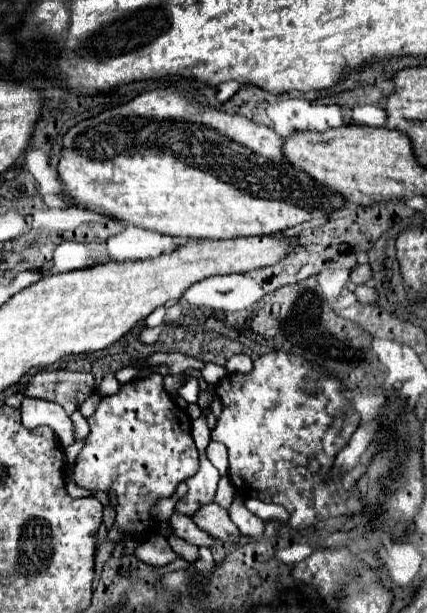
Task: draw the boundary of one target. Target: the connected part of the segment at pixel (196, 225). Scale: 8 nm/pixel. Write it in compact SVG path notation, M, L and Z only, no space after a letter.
M151 90L151 92L145 92L137 98L133 98L131 102L127 102L123 106L109 108L95 118L75 124L63 138L63 150L61 150L61 160L59 160L59 180L65 188L65 192L73 200L77 200L77 204L81 204L83 208L99 208L107 216L121 220L125 224L135 224L135 226L141 226L147 230L157 230L161 234L181 236L181 238L211 238L213 240L213 238L263 236L263 234L283 232L287 228L299 226L299 224L315 220L315 218L333 218L335 212L341 210L347 202L339 196L339 192L331 192L331 190L323 188L323 184L315 184L315 180L311 180L311 176L307 176L307 172L299 172L297 168L291 168L291 164L287 164L287 160L283 160L283 140L285 138L275 134L273 128L263 126L263 124L257 126L243 116L231 116L227 112L219 112L209 106L203 108L195 100L183 98L177 92Z

